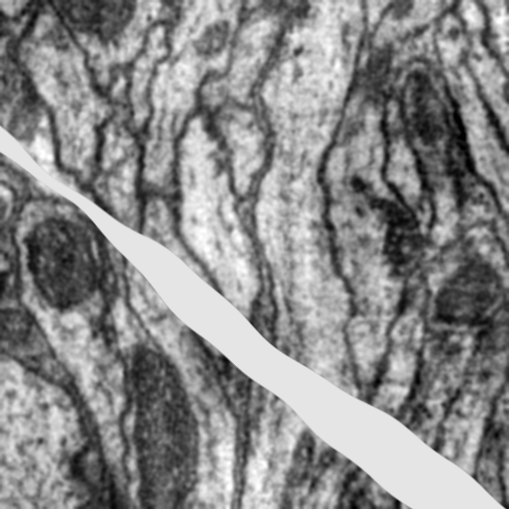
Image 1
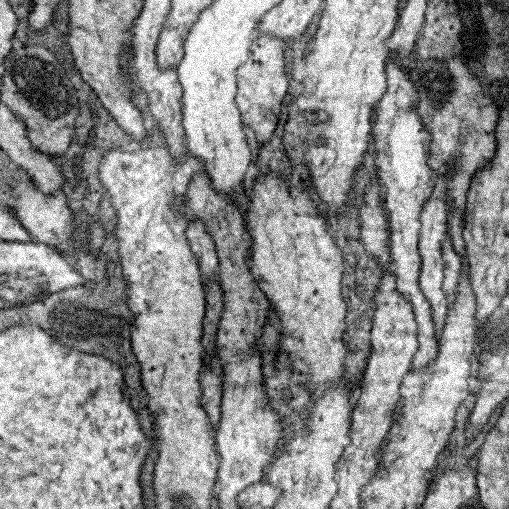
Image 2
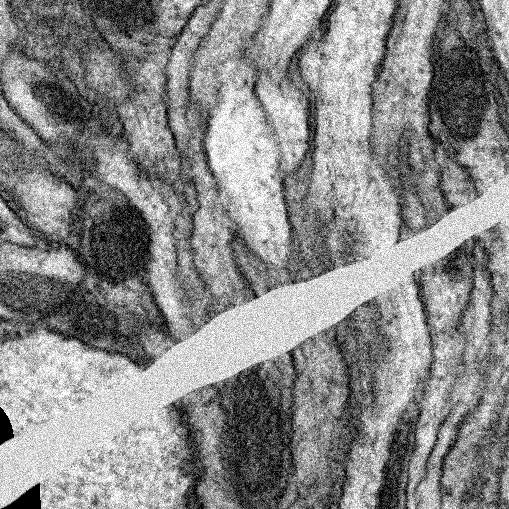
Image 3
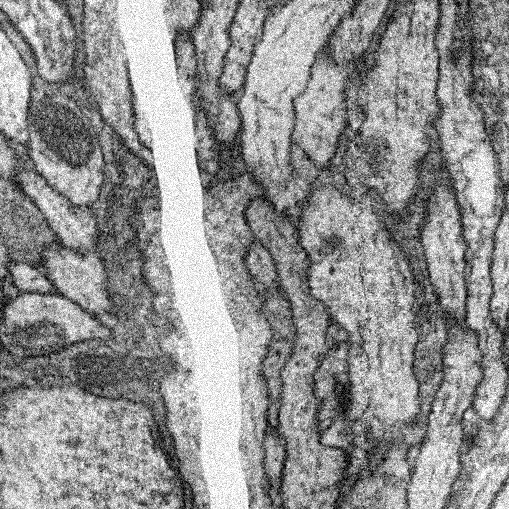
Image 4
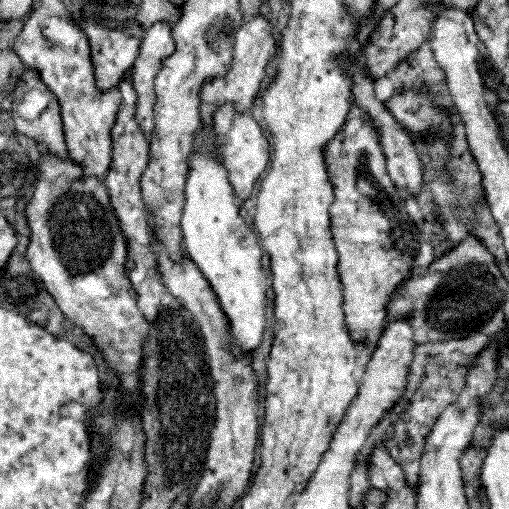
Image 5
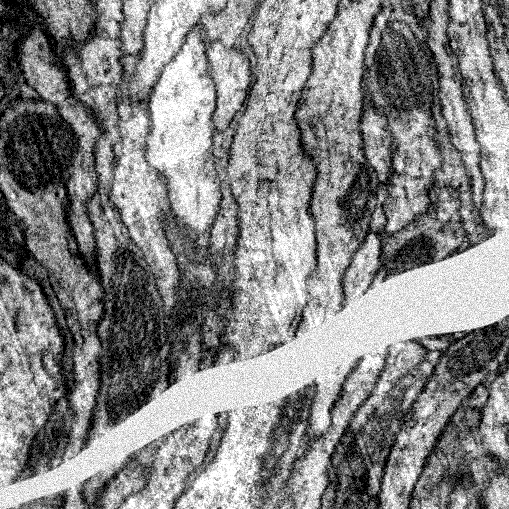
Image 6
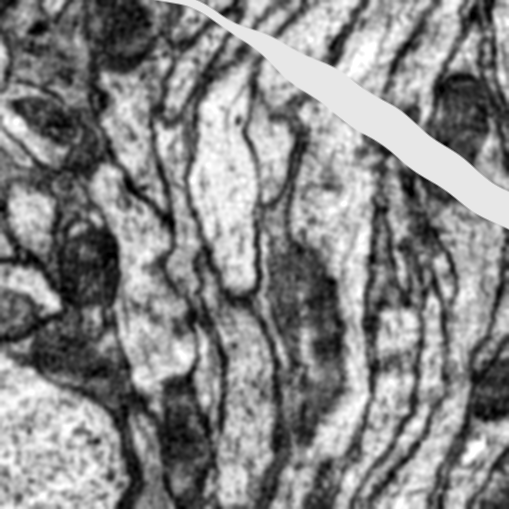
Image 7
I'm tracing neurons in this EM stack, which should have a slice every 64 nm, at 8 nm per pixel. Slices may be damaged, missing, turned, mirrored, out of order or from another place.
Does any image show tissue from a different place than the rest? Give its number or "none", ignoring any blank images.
none

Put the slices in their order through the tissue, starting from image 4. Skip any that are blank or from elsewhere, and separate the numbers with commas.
4, 2, 7, 3, 6, 1, 5

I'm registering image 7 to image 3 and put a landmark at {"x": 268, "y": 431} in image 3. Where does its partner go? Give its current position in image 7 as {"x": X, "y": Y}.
{"x": 196, "y": 440}

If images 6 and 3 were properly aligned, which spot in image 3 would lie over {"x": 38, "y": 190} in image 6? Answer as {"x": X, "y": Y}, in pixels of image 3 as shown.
{"x": 125, "y": 282}

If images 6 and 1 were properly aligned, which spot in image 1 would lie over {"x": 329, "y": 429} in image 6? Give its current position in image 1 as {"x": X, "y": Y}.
{"x": 340, "y": 473}

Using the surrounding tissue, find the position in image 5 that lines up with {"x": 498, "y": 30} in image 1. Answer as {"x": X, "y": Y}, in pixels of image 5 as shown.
{"x": 505, "y": 35}

